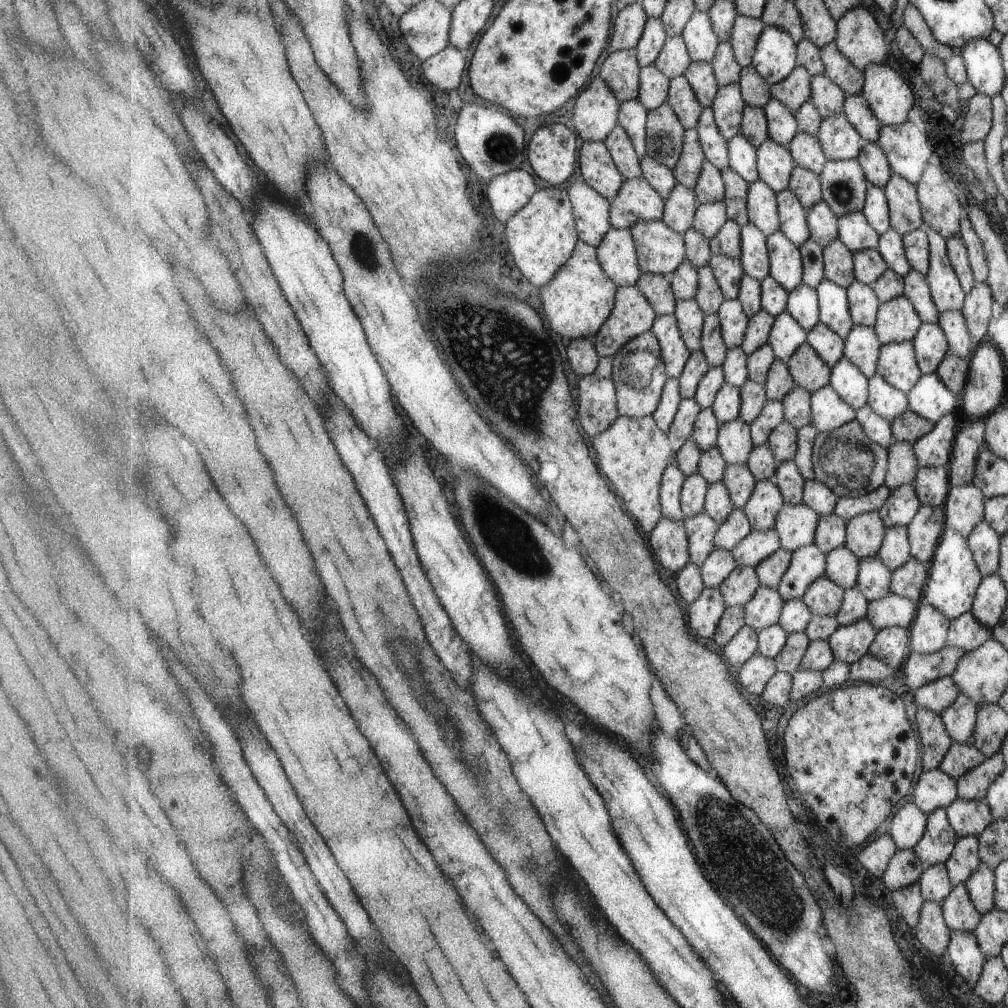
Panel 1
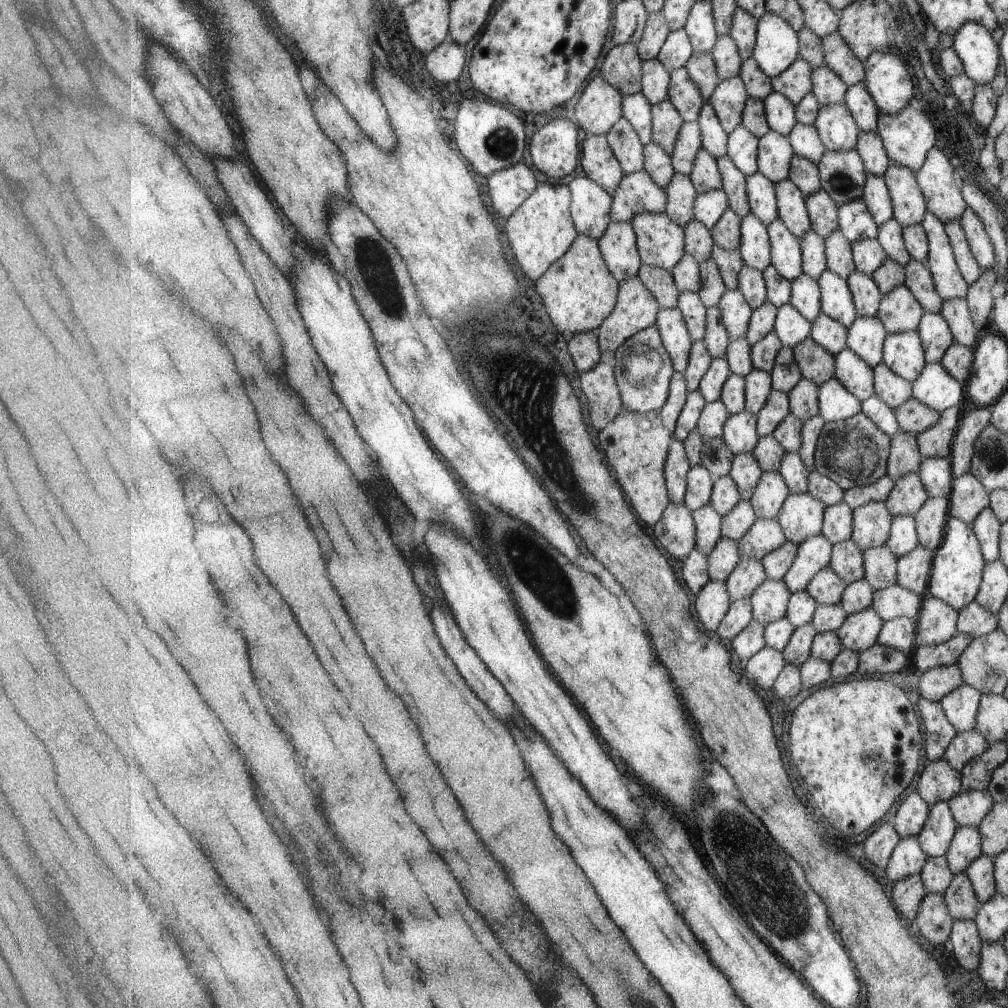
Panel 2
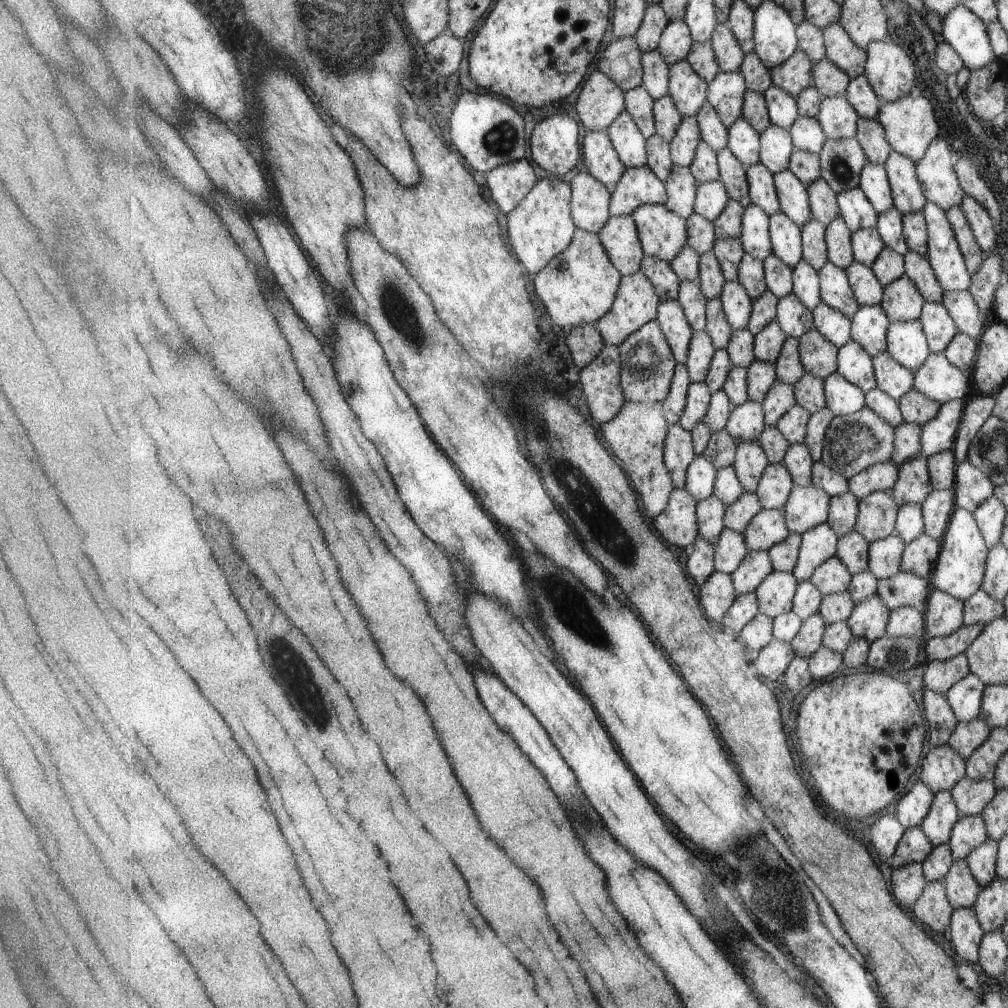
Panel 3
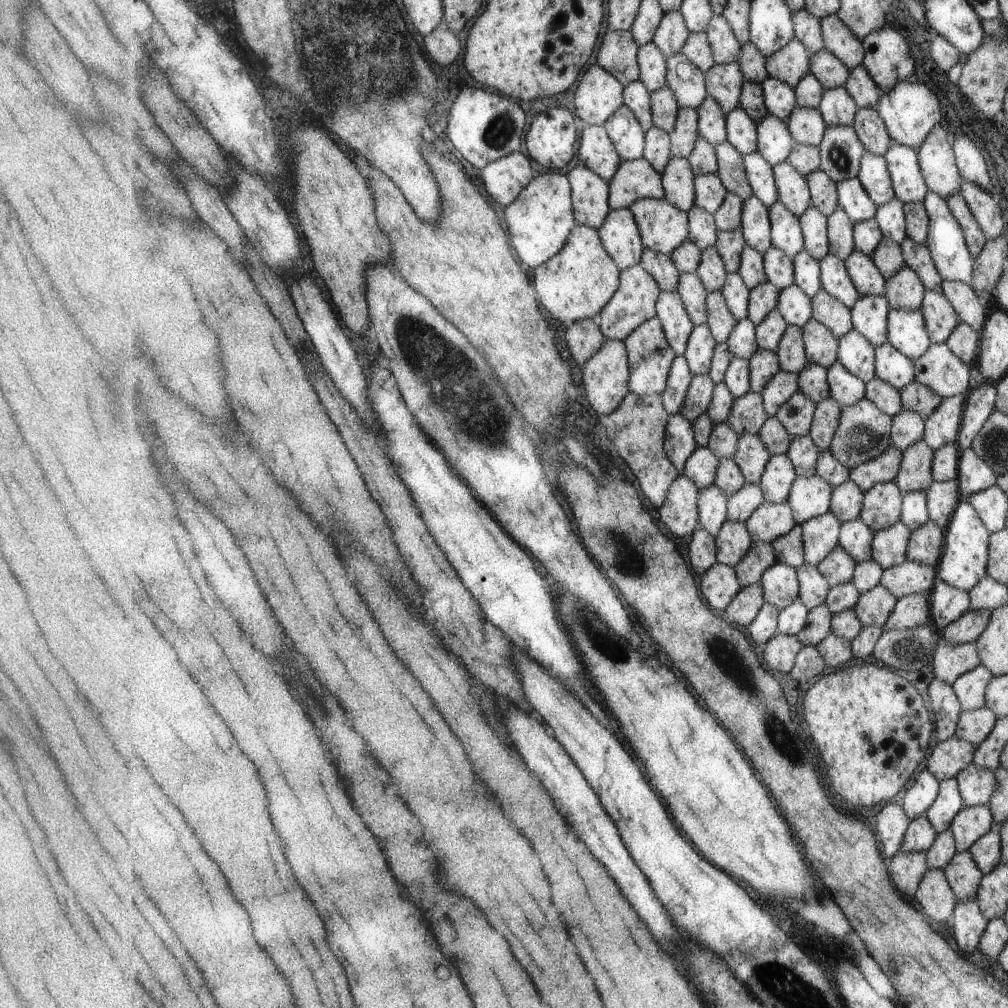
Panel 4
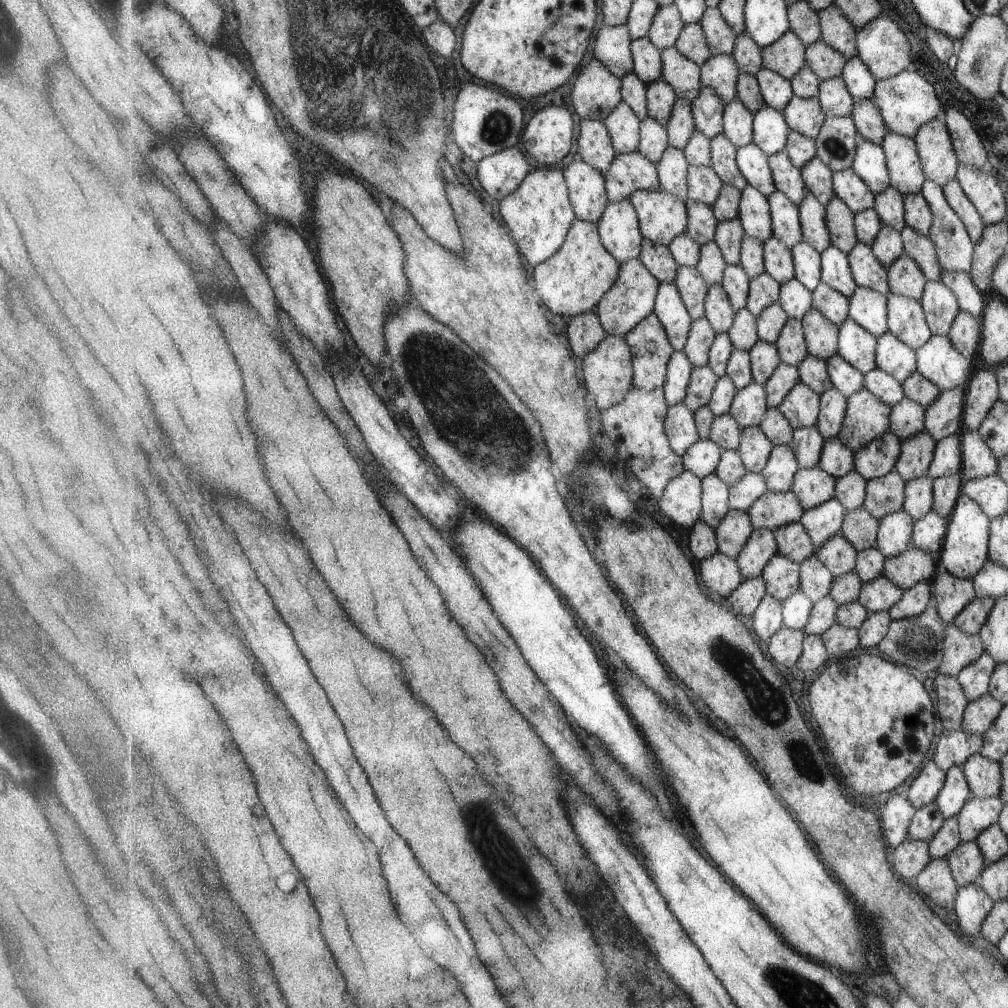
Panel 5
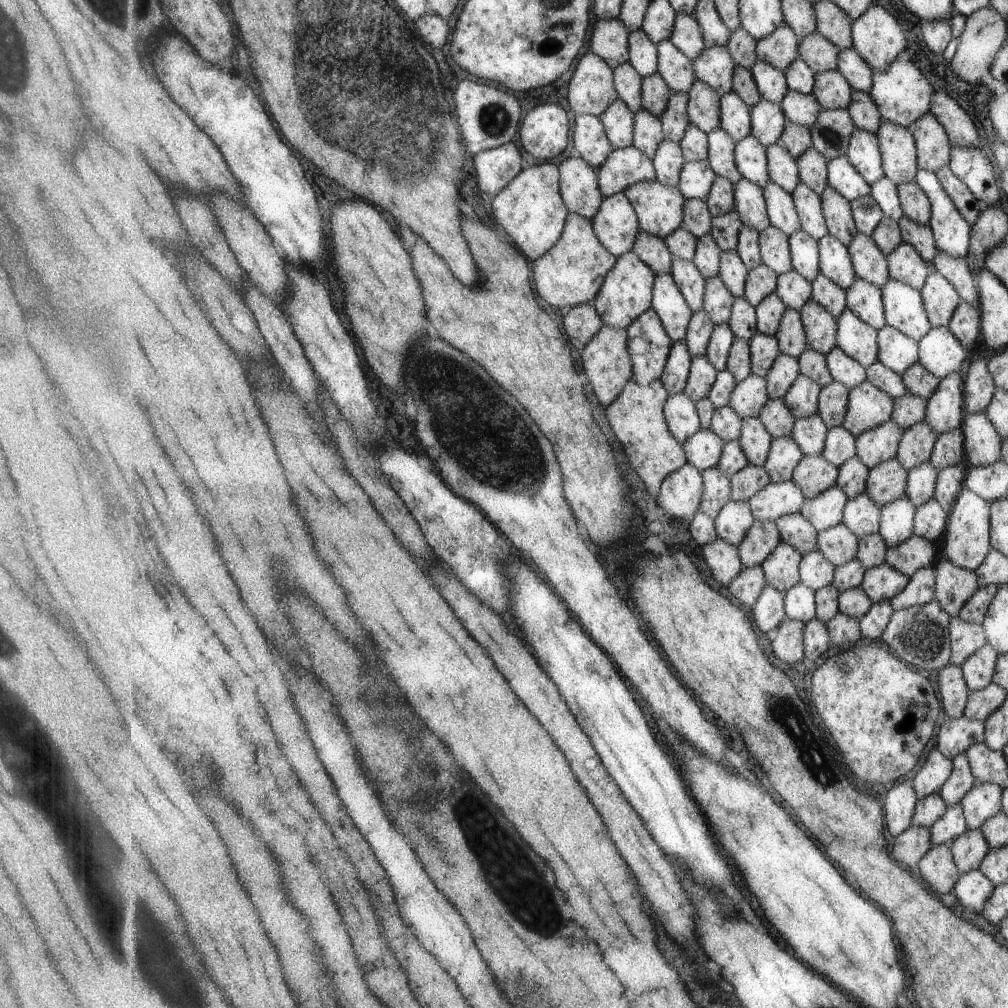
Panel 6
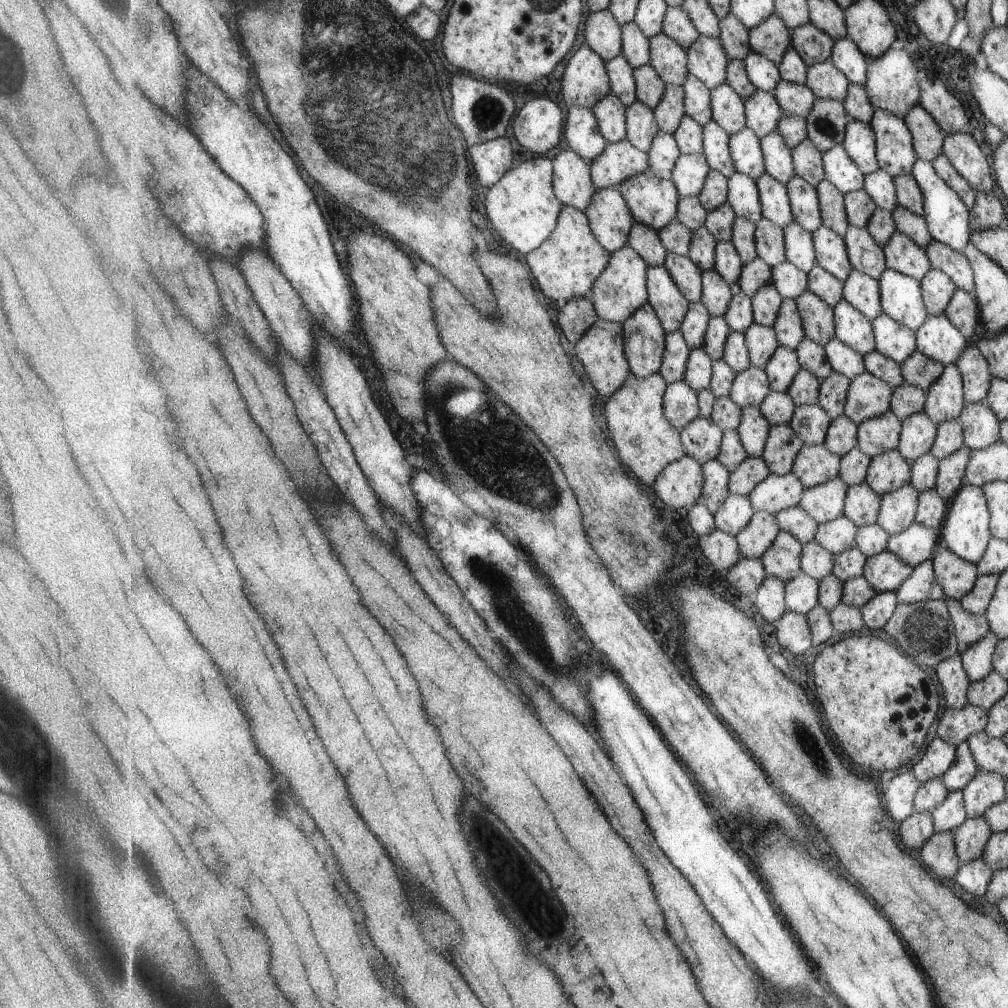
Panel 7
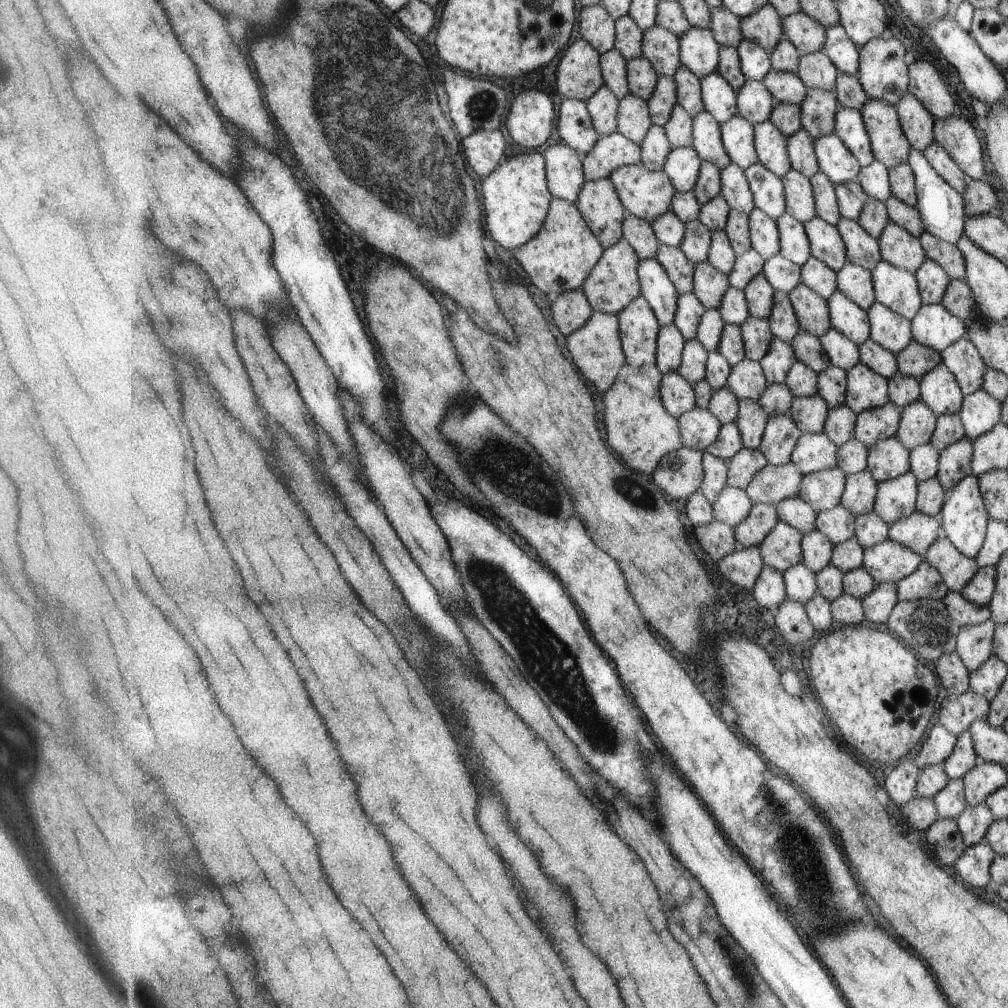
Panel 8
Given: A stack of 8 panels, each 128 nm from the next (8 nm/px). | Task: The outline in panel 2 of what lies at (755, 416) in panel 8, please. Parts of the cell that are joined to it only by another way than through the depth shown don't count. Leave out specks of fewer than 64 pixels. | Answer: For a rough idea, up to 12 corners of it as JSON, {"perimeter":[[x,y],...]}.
{"perimeter":[[755,453],[737,454],[729,476],[750,500],[763,476]]}

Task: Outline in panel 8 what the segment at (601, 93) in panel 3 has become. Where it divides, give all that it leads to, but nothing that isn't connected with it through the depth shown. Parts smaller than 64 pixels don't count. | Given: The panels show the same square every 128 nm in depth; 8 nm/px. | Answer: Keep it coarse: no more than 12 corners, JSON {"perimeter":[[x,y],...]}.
{"perimeter":[[583,37],[563,52],[558,92],[591,100],[606,85],[602,53]]}

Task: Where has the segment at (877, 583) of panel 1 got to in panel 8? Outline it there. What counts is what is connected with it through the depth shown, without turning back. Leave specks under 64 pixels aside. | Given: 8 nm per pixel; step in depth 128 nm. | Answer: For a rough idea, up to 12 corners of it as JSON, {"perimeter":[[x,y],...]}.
{"perimeter":[[913,471],[880,482],[874,511],[889,524],[915,514]]}

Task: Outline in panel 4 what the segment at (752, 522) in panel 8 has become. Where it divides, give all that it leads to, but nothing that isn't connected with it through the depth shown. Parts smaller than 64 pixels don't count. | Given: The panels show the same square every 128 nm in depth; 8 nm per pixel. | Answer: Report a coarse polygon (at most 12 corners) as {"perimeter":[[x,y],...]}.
{"perimeter":[[754,541],[735,567],[742,588],[777,563],[773,544]]}

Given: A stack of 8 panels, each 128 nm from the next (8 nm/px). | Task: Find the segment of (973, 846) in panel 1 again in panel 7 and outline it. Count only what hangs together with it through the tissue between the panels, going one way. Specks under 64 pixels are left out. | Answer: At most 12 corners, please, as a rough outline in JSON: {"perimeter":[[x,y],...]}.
{"perimeter":[[981,769],[962,792],[968,817],[1006,800],[1006,779]]}

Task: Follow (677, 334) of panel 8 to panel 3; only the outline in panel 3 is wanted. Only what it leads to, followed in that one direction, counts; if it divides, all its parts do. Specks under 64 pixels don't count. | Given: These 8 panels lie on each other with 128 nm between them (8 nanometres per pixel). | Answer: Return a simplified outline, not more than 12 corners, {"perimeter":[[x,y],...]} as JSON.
{"perimeter":[[678,364],[664,402],[670,426],[680,423],[691,383],[686,365]]}

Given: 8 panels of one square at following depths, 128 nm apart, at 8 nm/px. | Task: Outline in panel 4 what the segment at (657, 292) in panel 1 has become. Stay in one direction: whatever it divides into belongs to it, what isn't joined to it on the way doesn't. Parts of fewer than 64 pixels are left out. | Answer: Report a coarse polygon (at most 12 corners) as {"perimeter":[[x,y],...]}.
{"perimeter":[[646,248],[641,265],[662,292],[678,290],[681,276],[672,255]]}

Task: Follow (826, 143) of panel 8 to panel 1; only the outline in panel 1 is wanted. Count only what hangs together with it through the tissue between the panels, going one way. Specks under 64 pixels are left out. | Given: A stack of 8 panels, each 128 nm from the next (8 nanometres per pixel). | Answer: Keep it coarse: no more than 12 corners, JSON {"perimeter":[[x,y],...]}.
{"perimeter":[[863,211],[840,216],[851,252],[878,249],[880,234]]}

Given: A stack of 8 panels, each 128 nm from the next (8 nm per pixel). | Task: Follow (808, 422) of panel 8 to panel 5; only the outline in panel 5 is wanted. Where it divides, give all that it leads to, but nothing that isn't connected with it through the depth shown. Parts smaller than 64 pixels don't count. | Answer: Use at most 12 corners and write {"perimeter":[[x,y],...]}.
{"perimeter":[[817,425],[796,428],[800,468],[819,465],[826,440]]}

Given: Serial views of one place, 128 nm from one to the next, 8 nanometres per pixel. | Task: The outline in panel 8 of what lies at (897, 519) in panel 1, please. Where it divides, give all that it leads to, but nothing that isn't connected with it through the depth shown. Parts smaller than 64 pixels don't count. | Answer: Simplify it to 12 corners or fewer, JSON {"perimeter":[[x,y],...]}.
{"perimeter":[[921,399],[902,412],[899,440],[929,444],[938,416]]}

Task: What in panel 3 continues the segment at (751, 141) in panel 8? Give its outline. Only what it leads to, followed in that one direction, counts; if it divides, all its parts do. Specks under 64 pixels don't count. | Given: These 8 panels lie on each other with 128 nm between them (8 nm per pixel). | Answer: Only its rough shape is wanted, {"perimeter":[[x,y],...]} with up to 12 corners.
{"perimeter":[[770,168],[747,169],[752,203],[779,213],[778,188]]}

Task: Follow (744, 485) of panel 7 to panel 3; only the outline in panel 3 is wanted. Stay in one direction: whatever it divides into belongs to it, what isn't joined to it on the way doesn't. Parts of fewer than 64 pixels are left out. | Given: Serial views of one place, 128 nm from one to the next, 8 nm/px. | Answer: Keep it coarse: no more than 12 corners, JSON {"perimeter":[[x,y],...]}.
{"perimeter":[[744,492],[727,507],[726,527],[744,533],[763,509],[757,493]]}

